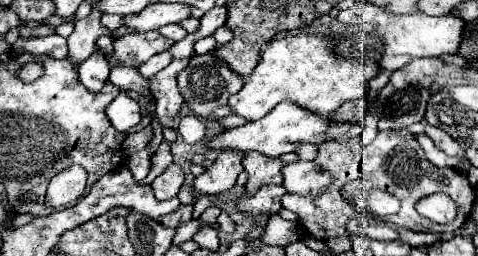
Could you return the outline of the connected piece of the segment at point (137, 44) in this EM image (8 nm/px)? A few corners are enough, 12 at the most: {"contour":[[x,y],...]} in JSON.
{"contour":[[157,30],[125,34],[105,54],[111,66],[137,68],[169,50]]}

